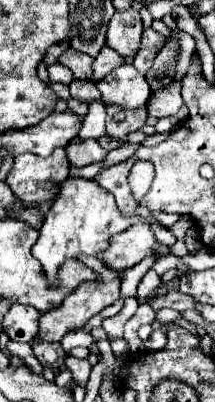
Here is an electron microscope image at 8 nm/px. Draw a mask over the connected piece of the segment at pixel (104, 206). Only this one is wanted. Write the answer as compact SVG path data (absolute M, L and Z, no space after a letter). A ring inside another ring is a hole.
M69 175L61 185L59 191L53 199L51 209L45 215L43 227L39 231L39 239L33 245L33 257L43 265L47 279L55 285L57 283L57 267L65 263L65 259L79 257L79 255L97 255L107 247L107 239L111 235L117 235L119 231L125 231L127 227L135 223L147 223L154 232L156 240L164 245L172 246L176 242L176 237L169 231L158 225L157 222L143 219L139 215L125 217L119 213L115 207L115 199L103 187L99 187L93 179L83 179L83 177L73 177Z

